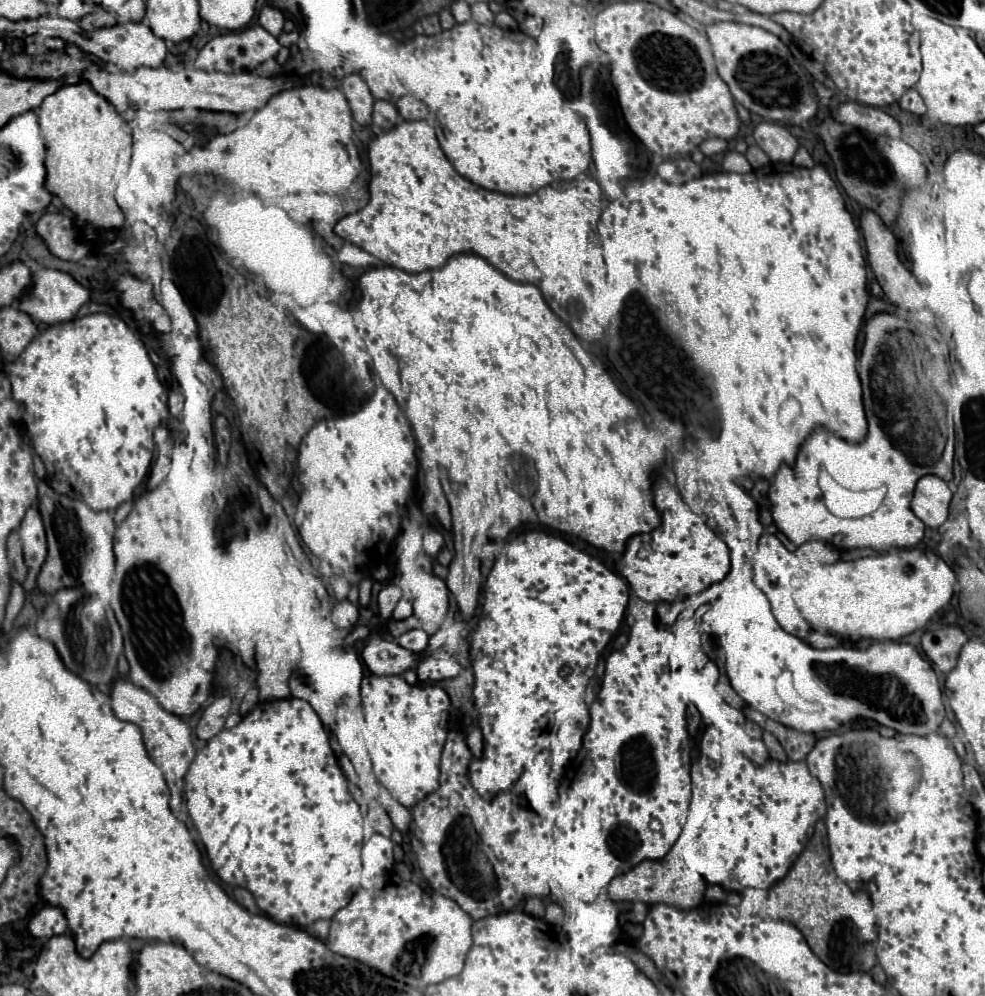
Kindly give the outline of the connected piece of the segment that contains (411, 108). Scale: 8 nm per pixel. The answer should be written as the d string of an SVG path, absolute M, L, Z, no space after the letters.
M412 95L400 97L400 99L396 101L396 109L398 109L400 117L406 119L406 121L428 119L428 115L430 115L430 113L428 113L428 107L426 107L422 101L418 101L416 97L412 97Z

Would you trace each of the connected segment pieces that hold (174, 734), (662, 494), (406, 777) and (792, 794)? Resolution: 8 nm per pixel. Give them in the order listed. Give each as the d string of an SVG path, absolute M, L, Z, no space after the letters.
M118 679L112 687L112 711L118 719L134 723L144 733L144 745L148 749L148 755L152 761L160 767L164 773L164 779L170 787L170 807L172 811L178 811L182 805L182 793L184 793L184 775L194 759L194 745L192 745L192 733L188 723L182 717L176 717L160 707L160 703L142 687L136 687L134 683L126 679Z
M662 475L654 477L652 495L654 505L662 515L660 527L644 535L630 537L622 559L616 561L618 573L626 579L636 597L648 603L672 603L726 579L730 573L728 545L698 515L694 515L690 507L686 507L678 491Z
M368 675L362 681L362 703L366 713L366 723L370 729L368 753L374 765L374 773L382 785L402 803L406 809L412 809L428 793L438 789L438 765L440 753L448 735L448 717L450 717L450 699L444 689L430 683L420 683L416 687L408 685L400 675Z
M744 759L744 769L734 769L734 771L744 771L744 773L742 773L742 777L720 777L720 781L718 781L720 787L716 789L716 799L714 799L714 805L712 805L712 811L714 811L714 813L708 813L706 823L700 827L700 833L698 833L698 849L700 849L700 851L698 851L696 861L694 861L694 863L696 863L696 868L690 870L689 875L690 877L692 877L692 874L704 875L704 879L706 879L708 883L718 883L718 885L722 885L722 887L728 887L728 877L730 877L732 873L736 873L742 885L746 885L746 887L762 887L762 889L768 889L770 885L774 885L776 881L780 881L780 879L788 873L790 865L792 865L792 863L798 859L798 855L802 853L806 841L812 837L816 821L818 821L820 817L826 815L824 791L822 791L820 781L818 781L814 775L810 775L810 771L808 771L808 767L806 767L804 761L786 761L786 763L780 763L780 761L770 759L764 767L756 767L750 759Z

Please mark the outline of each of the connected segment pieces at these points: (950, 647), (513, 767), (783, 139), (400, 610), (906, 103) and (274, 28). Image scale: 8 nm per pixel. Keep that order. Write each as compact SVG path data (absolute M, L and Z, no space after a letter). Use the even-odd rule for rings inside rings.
M942 627L936 631L926 631L922 635L922 651L928 661L940 671L948 673L958 661L958 653L966 643L966 633L958 627Z
M528 531L518 535L516 539L508 541L508 545L502 549L502 553L498 555L486 583L484 583L484 617L480 619L480 623L468 633L466 643L468 643L468 657L472 661L472 671L474 671L474 685L472 685L472 697L474 697L474 709L476 709L476 723L482 731L482 739L484 739L484 747L482 747L482 757L480 759L472 759L470 767L468 767L468 779L472 783L472 787L478 791L480 797L484 799L492 799L498 793L506 793L512 789L512 785L520 779L522 771L524 771L524 761L526 761L526 749L530 749L534 745L534 739L544 731L544 727L548 725L546 715L552 711L552 703L554 701L562 701L562 699L580 699L584 697L584 689L586 689L594 669L604 651L608 641L612 639L612 635L616 633L616 629L620 627L624 613L626 613L626 605L628 605L628 587L624 583L624 579L620 575L616 575L614 571L610 571L606 565L602 565L598 559L578 551L576 547L572 547L570 543L566 543L560 537L554 537L546 531ZM544 689L554 689L554 701L552 697L548 697L550 691Z
M762 121L754 127L754 141L756 145L774 161L774 163L788 163L792 161L798 141L778 123Z
M406 599L398 601L398 605L396 605L394 613L392 613L392 619L394 619L394 621L404 621L404 619L408 619L410 615L412 615L412 603L406 601Z
M910 89L908 93L904 93L904 97L900 99L900 107L908 113L914 113L914 115L926 113L926 105L924 105L924 101L916 89Z
M264 5L260 15L258 15L258 21L264 29L268 29L274 37L278 37L282 33L282 23L284 23L284 15L280 9L276 7L270 7L270 5Z

